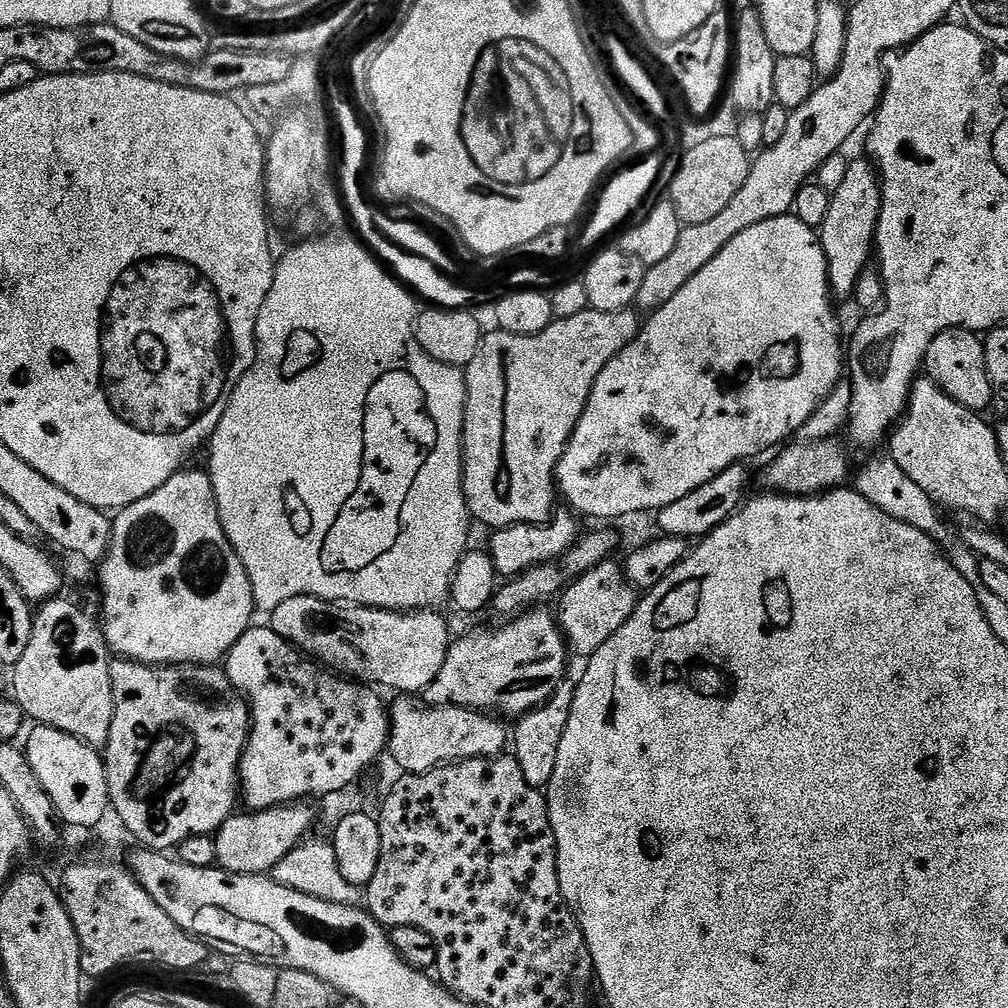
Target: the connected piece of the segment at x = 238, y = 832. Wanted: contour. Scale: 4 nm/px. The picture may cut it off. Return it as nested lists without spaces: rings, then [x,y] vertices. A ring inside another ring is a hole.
[[[304,802],[280,804],[276,808],[245,811],[245,816],[233,814],[218,831],[216,841],[216,864],[234,874],[262,876],[271,873],[280,862],[302,841],[311,830],[316,816]],[[306,835],[306,836],[304,836]]]

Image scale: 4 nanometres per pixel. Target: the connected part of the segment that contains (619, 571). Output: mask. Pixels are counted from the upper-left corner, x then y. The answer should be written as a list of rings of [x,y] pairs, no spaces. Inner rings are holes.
[[[605,562],[599,564],[586,574],[575,577],[565,587],[559,597],[560,612],[558,619],[560,630],[568,647],[581,658],[592,656],[615,632],[634,614],[638,603],[637,589],[624,577],[623,567],[619,563]]]

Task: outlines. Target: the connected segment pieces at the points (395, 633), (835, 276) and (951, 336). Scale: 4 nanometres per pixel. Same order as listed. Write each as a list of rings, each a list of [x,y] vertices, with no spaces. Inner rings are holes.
[[[299,596],[286,598],[282,606],[271,612],[270,626],[274,634],[281,636],[286,643],[296,645],[301,652],[345,677],[357,682],[367,682],[381,689],[393,688],[400,692],[396,694],[420,694],[431,686],[434,678],[438,678],[438,670],[442,670],[442,662],[446,662],[450,635],[448,636],[448,624],[440,614],[436,610],[387,612],[385,608],[333,606],[329,601],[313,596]]]
[[[871,159],[852,160],[848,169],[840,176],[832,192],[830,210],[826,222],[818,229],[820,245],[826,254],[828,285],[837,301],[855,297],[858,278],[869,267],[868,259],[874,256],[876,227],[882,206],[880,193],[880,174]]]
[[[947,328],[930,342],[926,358],[922,365],[927,379],[933,380],[954,402],[966,406],[974,413],[980,414],[994,401],[990,374],[986,370],[984,340],[975,331],[966,328]]]

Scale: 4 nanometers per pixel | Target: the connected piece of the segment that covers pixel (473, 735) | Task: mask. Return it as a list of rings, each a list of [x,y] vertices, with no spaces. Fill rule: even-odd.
[[[400,698],[390,708],[390,731],[388,733],[387,751],[392,752],[392,760],[401,769],[401,773],[429,772],[442,768],[446,764],[458,764],[461,760],[482,760],[499,756],[509,747],[510,732],[499,724],[495,715],[479,711],[475,708],[453,708],[451,706],[423,706],[419,708],[415,699]]]

